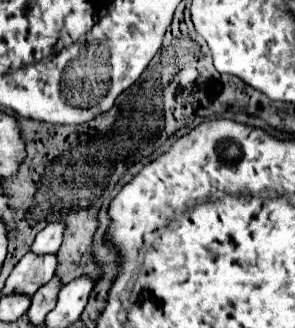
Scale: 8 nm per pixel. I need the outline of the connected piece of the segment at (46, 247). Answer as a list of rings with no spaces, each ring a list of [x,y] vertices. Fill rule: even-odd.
[[[62,222],[48,224],[44,230],[38,232],[38,236],[36,236],[34,244],[32,244],[32,252],[36,252],[36,254],[58,252],[62,240],[64,240],[64,224]]]

